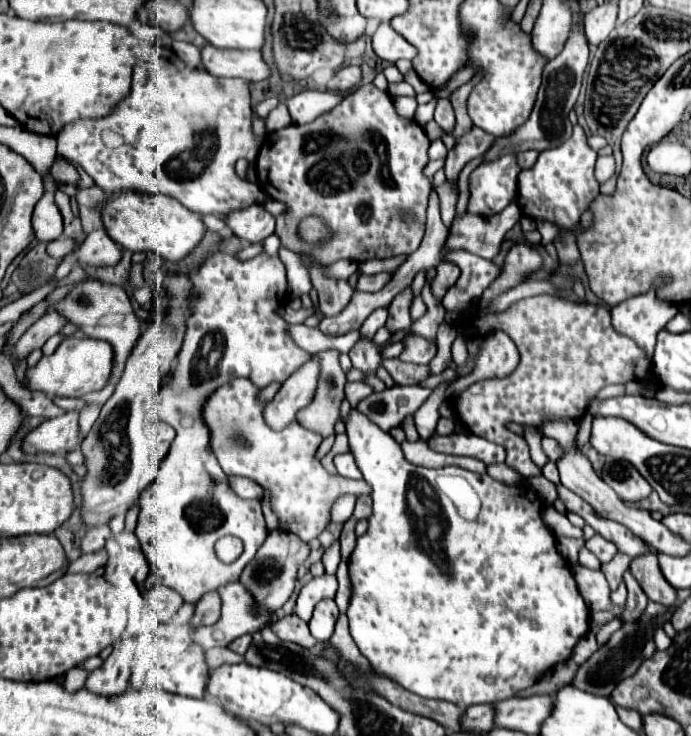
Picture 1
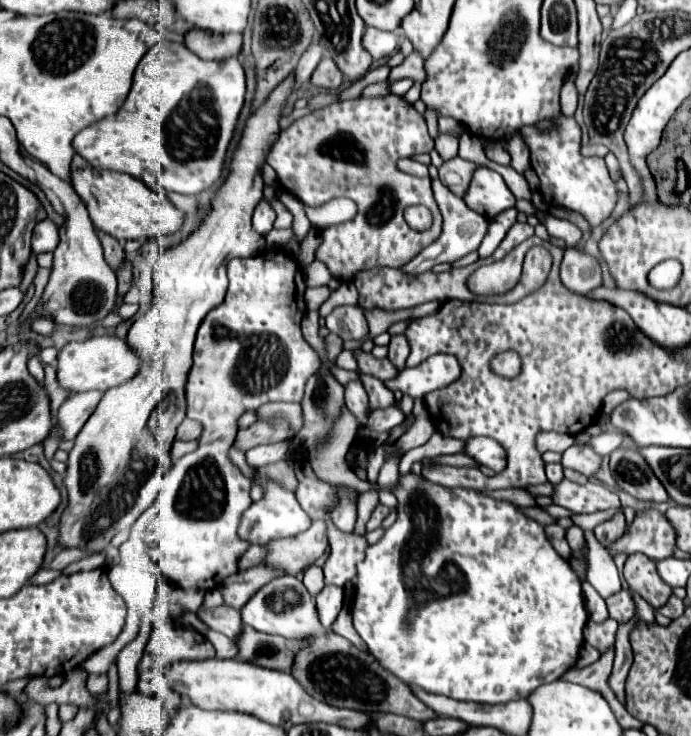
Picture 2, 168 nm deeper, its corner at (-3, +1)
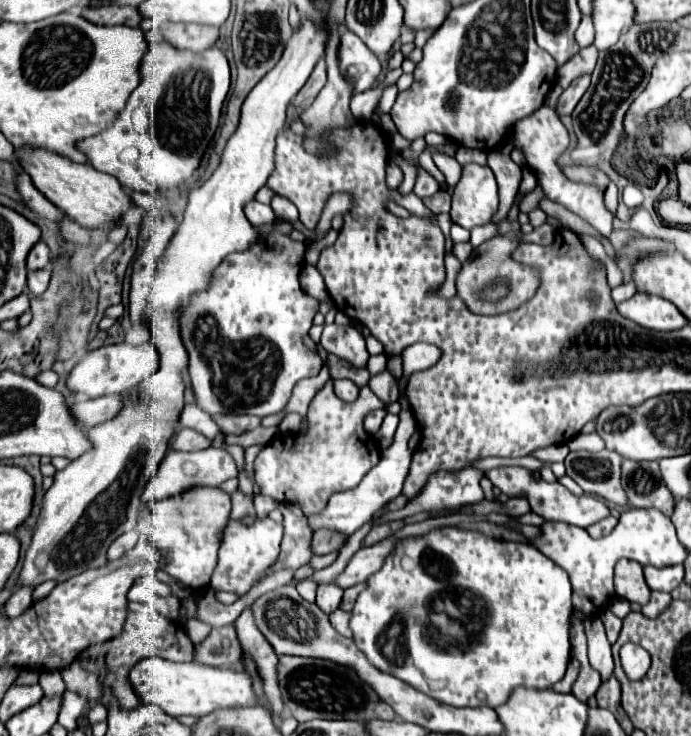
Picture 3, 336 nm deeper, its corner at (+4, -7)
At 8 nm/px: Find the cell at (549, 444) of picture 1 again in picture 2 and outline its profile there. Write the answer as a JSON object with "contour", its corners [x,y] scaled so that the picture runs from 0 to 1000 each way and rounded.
{"contour":[[[844,603],[844,606],[826,606],[815,614],[815,622],[812,622],[812,630],[815,636],[826,636],[826,639],[835,639],[847,647],[855,647],[867,639],[870,633],[870,620],[858,614],[855,606]]]}

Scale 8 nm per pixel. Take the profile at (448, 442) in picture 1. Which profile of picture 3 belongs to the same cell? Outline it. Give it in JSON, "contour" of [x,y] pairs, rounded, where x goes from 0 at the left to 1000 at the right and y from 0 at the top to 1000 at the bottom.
{"contour":[[[729,633],[729,636],[715,636],[706,639],[703,647],[712,652],[718,663],[724,663],[726,671],[744,677],[744,674],[761,674],[767,682],[770,696],[784,701],[787,707],[810,707],[819,712],[831,712],[839,717],[851,717],[863,707],[877,704],[883,696],[877,690],[877,682],[868,679],[865,674],[857,671],[842,671],[831,674],[822,663],[816,663],[810,655],[787,655],[781,649],[773,649],[773,641],[764,636],[750,636],[750,633]]]}

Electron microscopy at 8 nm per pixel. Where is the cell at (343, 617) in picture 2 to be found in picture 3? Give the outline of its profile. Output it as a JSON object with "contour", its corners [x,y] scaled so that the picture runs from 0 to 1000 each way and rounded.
{"contour":[[[492,826],[486,829],[486,832],[480,832],[478,834],[478,845],[480,845],[480,851],[495,861],[495,864],[509,864],[509,859],[507,859],[507,832],[495,832]]]}

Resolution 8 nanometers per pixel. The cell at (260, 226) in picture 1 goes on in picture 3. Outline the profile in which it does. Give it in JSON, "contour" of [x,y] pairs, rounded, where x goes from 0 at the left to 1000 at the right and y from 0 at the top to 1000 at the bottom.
{"contour":[[[365,272],[362,277],[356,277],[356,296],[362,299],[362,304],[385,304],[385,302],[394,302],[399,293],[394,288],[391,280],[385,277],[376,277],[370,272]]]}

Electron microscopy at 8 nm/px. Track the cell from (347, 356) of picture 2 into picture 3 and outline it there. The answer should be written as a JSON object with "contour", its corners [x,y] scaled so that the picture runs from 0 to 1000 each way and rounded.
{"contour":[[[478,514],[449,546],[443,587],[399,592],[368,625],[368,644],[379,671],[402,682],[434,685],[440,701],[460,698],[480,671],[518,660],[521,652],[547,630],[550,620],[544,595],[527,584],[527,565],[553,554],[553,546],[533,524],[524,524],[518,543],[501,549],[483,535],[480,516]]]}

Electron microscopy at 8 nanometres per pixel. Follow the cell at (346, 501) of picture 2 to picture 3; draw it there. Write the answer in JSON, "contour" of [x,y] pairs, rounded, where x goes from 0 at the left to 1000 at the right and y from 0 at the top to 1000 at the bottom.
{"contour":[[[582,557],[579,560],[579,579],[573,584],[573,595],[570,595],[570,603],[559,611],[553,611],[550,617],[550,628],[541,639],[535,639],[527,652],[509,663],[509,666],[501,666],[501,668],[489,668],[483,671],[472,690],[457,698],[457,701],[449,701],[446,709],[454,720],[460,717],[478,717],[478,720],[486,720],[492,726],[512,726],[520,717],[524,717],[530,709],[538,707],[538,701],[556,688],[562,685],[564,679],[570,679],[579,668],[582,668],[582,658],[590,647],[590,639],[593,639],[593,622],[596,622],[596,611],[590,609],[590,595],[602,587],[602,571],[599,571],[599,563],[593,557]]]}

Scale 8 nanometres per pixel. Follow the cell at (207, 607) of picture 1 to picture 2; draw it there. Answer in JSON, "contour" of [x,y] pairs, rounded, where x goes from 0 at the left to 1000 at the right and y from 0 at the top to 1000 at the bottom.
{"contour":[[[378,766],[357,772],[357,774],[346,774],[337,783],[329,783],[317,796],[326,823],[349,829],[357,821],[357,815],[395,785],[401,785],[401,777],[395,772],[378,769]]]}

